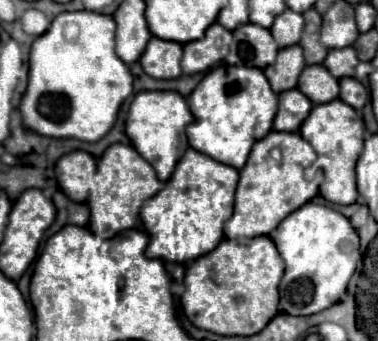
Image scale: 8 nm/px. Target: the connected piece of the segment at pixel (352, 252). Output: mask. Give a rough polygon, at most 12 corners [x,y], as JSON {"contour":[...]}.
{"contour":[[313,202],[269,238],[285,260],[279,304],[339,302],[362,258],[337,210]]}

